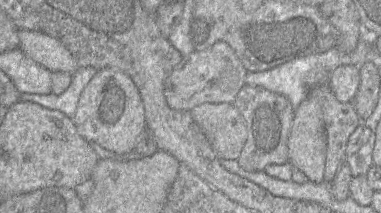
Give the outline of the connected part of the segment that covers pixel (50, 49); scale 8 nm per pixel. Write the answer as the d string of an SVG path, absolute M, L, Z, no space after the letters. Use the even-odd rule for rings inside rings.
M19 29L19 49L51 72L74 74L78 65L70 51L56 38L39 31Z

